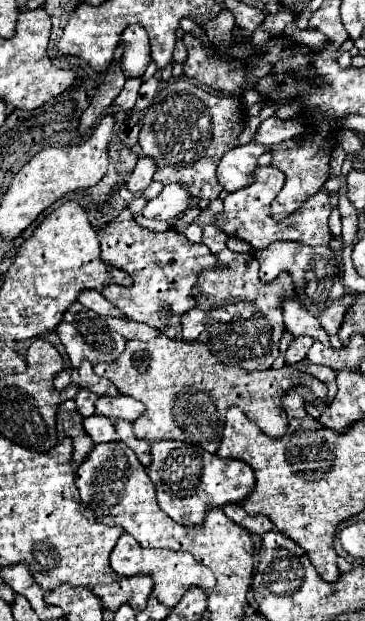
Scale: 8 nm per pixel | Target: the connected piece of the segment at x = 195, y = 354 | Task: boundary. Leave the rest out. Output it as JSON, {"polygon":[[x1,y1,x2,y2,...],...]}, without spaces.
{"polygon":[[159,335,151,341,127,341,127,349,115,363,95,365,95,373,113,381,121,395,141,401,147,411,133,423,133,431,145,441,185,441,201,445,215,453,221,443,225,411,239,407,269,437,281,437,287,431,287,413,281,397,293,387,309,387,315,397,327,399,327,385,299,371,297,367,245,371,219,363,205,343,187,343]]}

